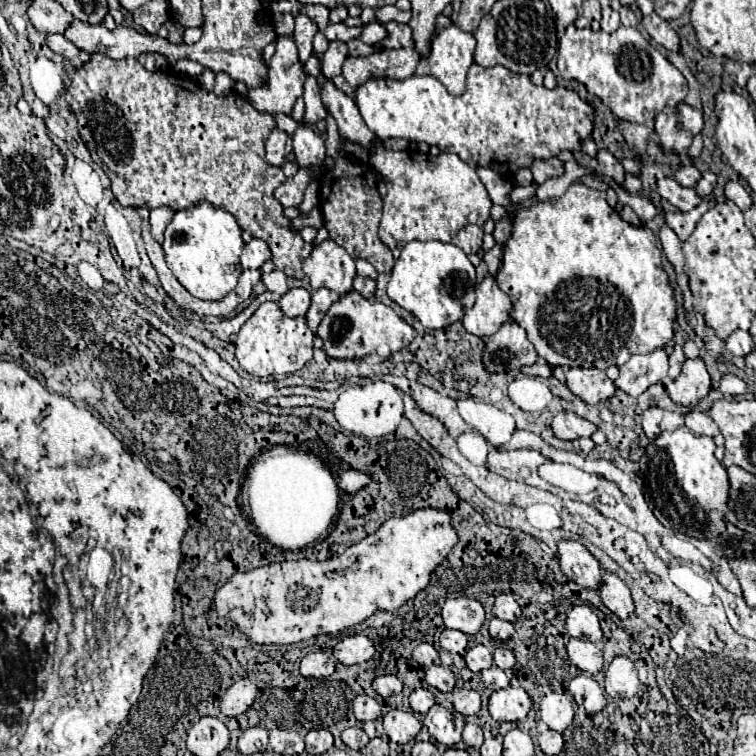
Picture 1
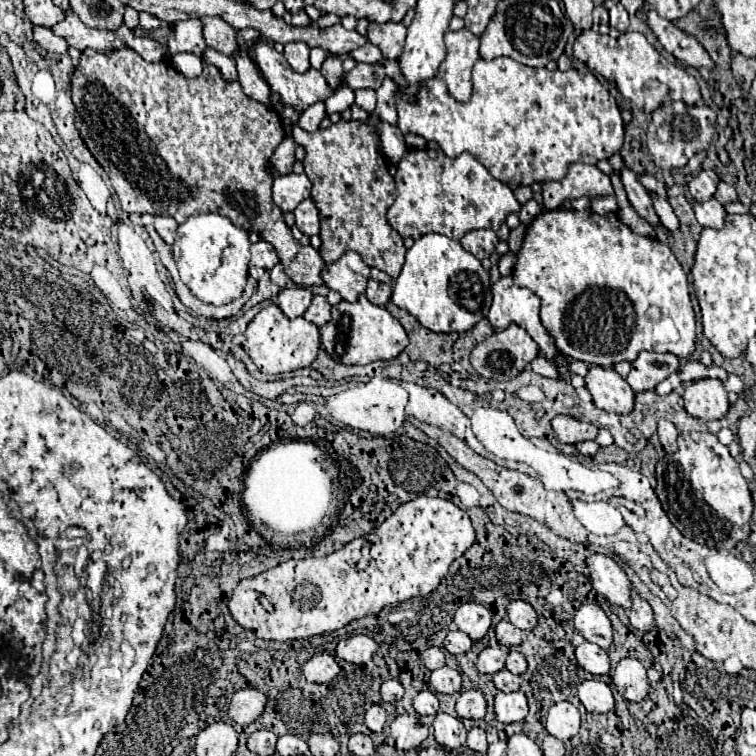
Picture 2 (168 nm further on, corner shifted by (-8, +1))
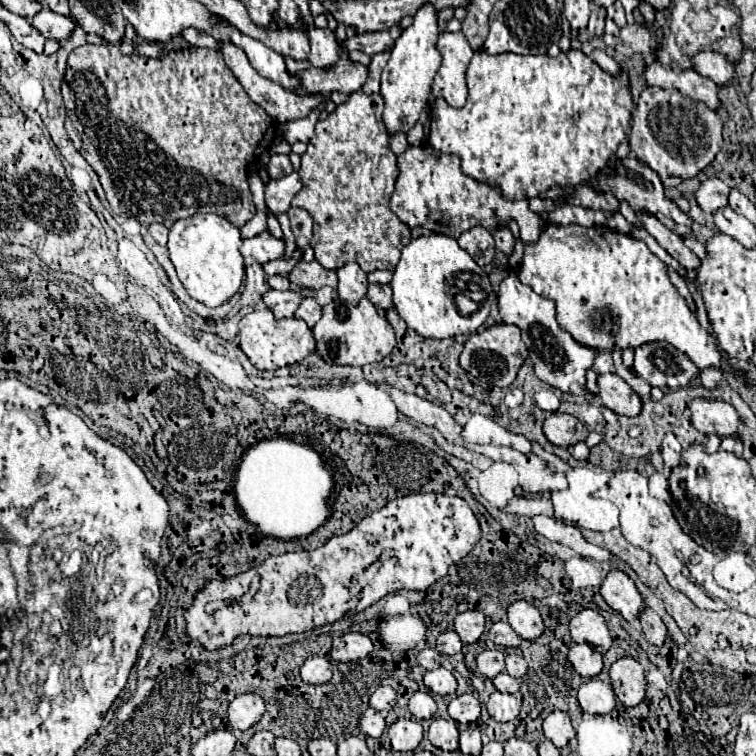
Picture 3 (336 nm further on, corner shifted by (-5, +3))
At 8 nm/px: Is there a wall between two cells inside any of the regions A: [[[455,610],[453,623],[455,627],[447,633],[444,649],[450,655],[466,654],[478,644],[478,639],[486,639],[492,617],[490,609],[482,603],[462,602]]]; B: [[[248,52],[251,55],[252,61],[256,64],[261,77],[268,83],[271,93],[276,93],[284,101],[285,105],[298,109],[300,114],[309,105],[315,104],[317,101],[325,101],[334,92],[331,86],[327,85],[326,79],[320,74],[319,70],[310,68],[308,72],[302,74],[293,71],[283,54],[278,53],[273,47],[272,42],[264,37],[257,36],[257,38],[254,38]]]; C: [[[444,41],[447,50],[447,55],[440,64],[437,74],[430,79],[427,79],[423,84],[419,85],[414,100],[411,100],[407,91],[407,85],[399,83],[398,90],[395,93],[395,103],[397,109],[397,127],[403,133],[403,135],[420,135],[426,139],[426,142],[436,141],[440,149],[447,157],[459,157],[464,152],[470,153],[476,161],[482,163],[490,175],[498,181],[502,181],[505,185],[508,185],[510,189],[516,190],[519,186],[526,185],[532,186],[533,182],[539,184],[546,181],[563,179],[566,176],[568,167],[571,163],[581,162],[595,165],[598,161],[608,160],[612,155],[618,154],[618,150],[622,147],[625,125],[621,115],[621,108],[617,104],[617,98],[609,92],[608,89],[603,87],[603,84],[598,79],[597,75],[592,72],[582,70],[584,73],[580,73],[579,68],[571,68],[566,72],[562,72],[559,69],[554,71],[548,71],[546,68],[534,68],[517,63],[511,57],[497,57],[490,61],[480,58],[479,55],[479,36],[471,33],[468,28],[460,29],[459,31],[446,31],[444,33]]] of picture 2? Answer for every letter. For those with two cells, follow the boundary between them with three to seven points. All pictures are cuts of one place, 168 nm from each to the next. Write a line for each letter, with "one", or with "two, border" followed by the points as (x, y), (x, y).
A: two, border (455, 627), (462, 630), (475, 643)
B: one
C: two, border (480, 58), (469, 73), (472, 90), (469, 98), (463, 102), (457, 100), (435, 76)

